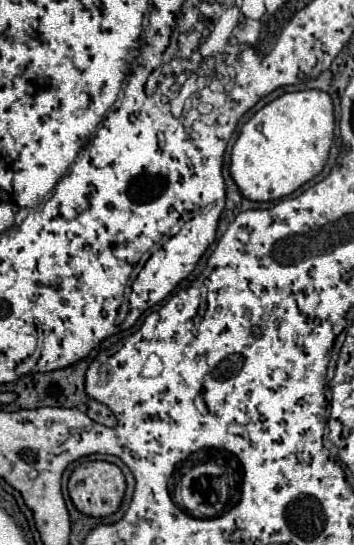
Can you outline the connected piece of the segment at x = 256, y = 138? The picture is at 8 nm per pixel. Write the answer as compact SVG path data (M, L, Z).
M319 90L287 92L263 106L243 124L231 150L229 174L241 196L251 202L271 202L293 194L315 178L327 162L333 128L331 98Z

